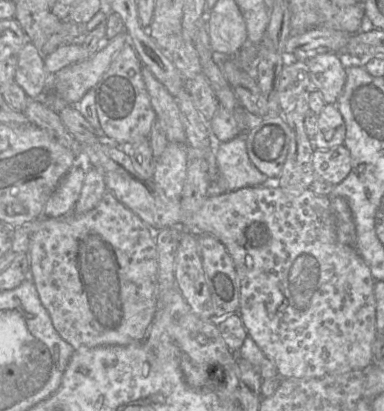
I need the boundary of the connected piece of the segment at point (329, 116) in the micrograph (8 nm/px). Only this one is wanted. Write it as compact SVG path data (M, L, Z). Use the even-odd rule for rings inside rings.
M325 104L318 115L317 126L317 133L313 138L316 149L327 150L344 143L346 126L336 104Z

